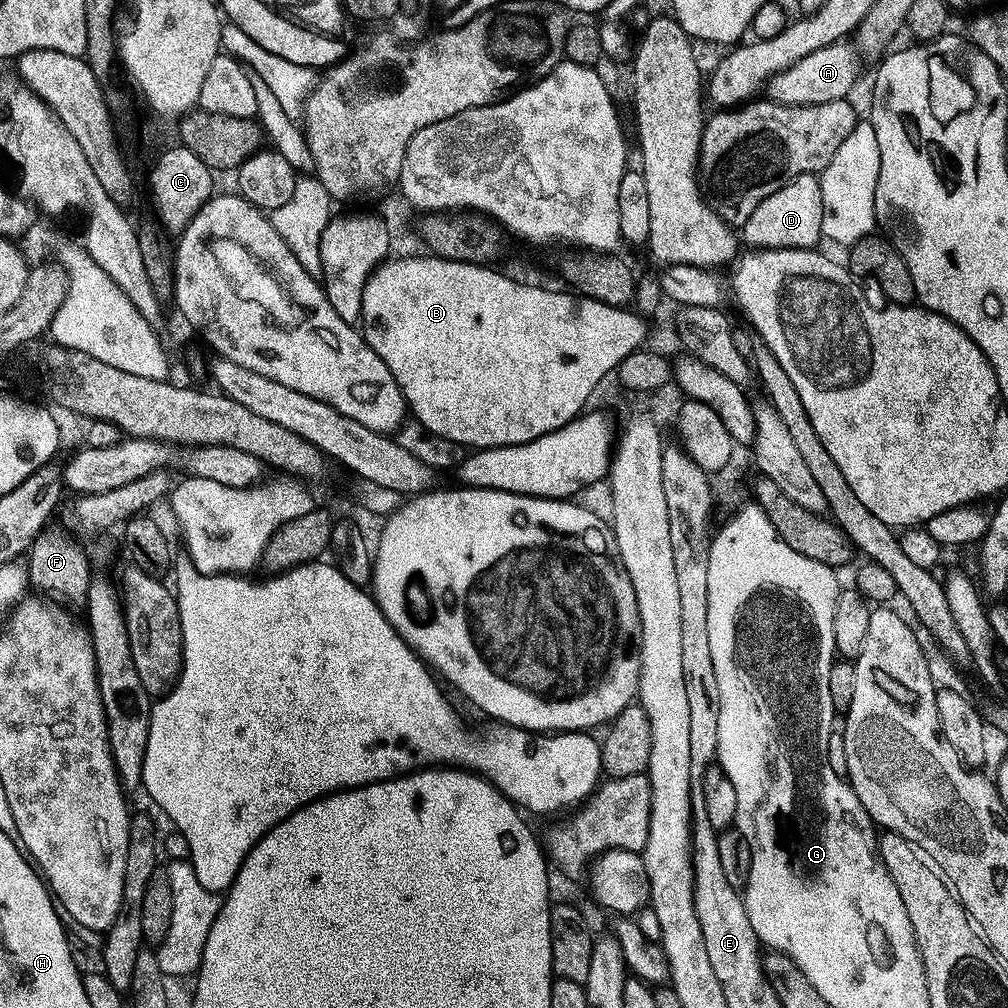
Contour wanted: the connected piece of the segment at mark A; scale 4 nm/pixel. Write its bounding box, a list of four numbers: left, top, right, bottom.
[766,42,860,106]

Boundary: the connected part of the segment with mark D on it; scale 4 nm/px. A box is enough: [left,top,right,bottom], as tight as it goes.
[742,172,822,249]

